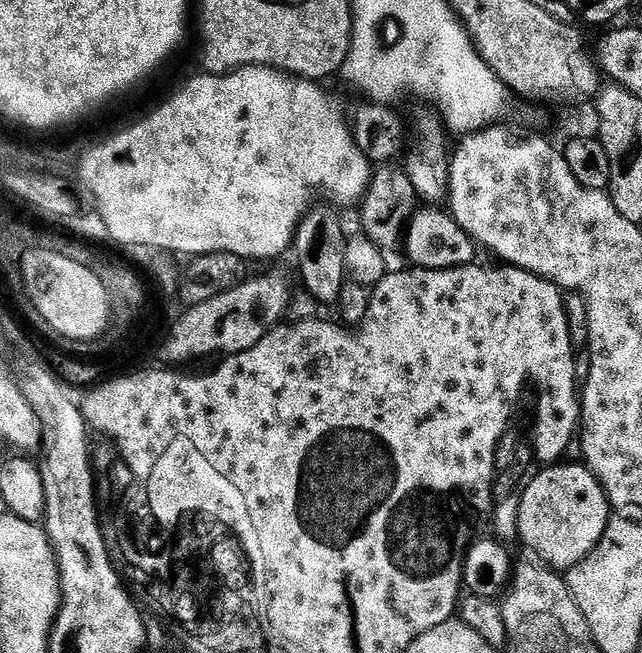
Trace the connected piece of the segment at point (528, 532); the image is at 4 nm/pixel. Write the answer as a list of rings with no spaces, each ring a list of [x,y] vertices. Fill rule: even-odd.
[[[556,462],[551,466],[544,466],[548,468],[542,469],[536,477],[533,475],[523,485],[523,488],[525,487],[524,493],[519,493],[518,496],[520,502],[516,532],[518,540],[536,555],[533,557],[538,558],[539,563],[553,570],[573,568],[578,566],[578,562],[586,559],[598,546],[610,519],[608,495],[604,493],[602,486],[597,482],[595,474],[580,462],[577,462],[577,464],[560,463]]]

